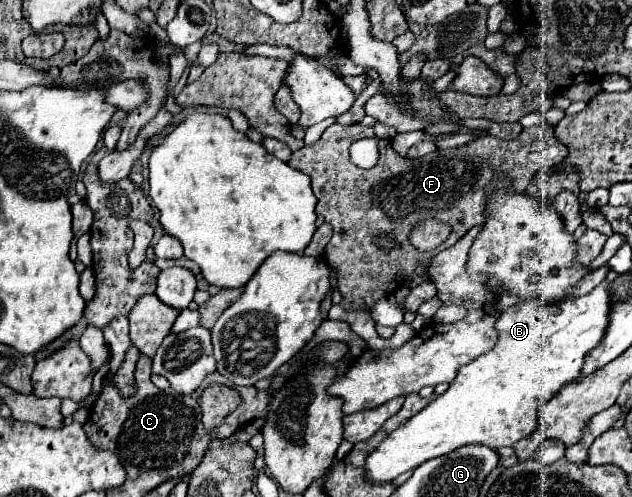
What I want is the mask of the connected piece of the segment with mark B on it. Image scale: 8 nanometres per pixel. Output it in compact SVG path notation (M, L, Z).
M600 283L592 293L568 297L560 303L548 305L538 299L508 307L496 321L496 345L460 367L446 393L438 395L368 455L366 475L370 481L394 481L424 461L444 457L464 445L502 447L528 437L538 427L538 409L564 383L580 375L584 357L600 343L610 313L608 293L608 285Z

